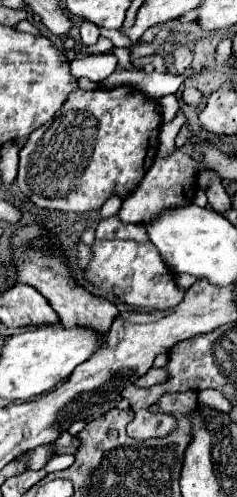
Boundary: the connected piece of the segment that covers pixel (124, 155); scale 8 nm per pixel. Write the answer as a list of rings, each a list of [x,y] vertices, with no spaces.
[[[120,85],[114,89],[98,87],[94,91],[76,89],[58,109],[50,123],[38,127],[20,149],[20,167],[16,183],[20,191],[38,207],[88,213],[98,211],[112,195],[126,199],[150,169],[158,151],[158,131],[162,125],[160,101],[146,93]]]

